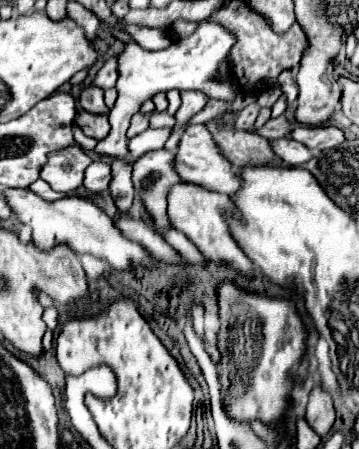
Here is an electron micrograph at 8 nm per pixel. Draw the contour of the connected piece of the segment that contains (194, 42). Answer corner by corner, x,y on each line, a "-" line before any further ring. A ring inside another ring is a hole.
202,20
198,22
196,30
180,40
174,40
166,50
150,52
140,48
138,44
130,42
122,50
118,58
118,72
120,78
116,82
118,88
118,100
114,108
110,110
110,132
104,140
98,142
96,154
116,160
116,158
126,158
128,156
128,140
126,140
126,130
130,124
130,118
140,110
140,104
156,92
168,92
172,88
178,90
202,90
210,98
220,98
220,100
234,100
234,94
230,90
230,84
222,82
210,82
210,76
216,74
218,64
228,58
232,46
236,44
236,36
228,32
222,24
216,24
212,20

